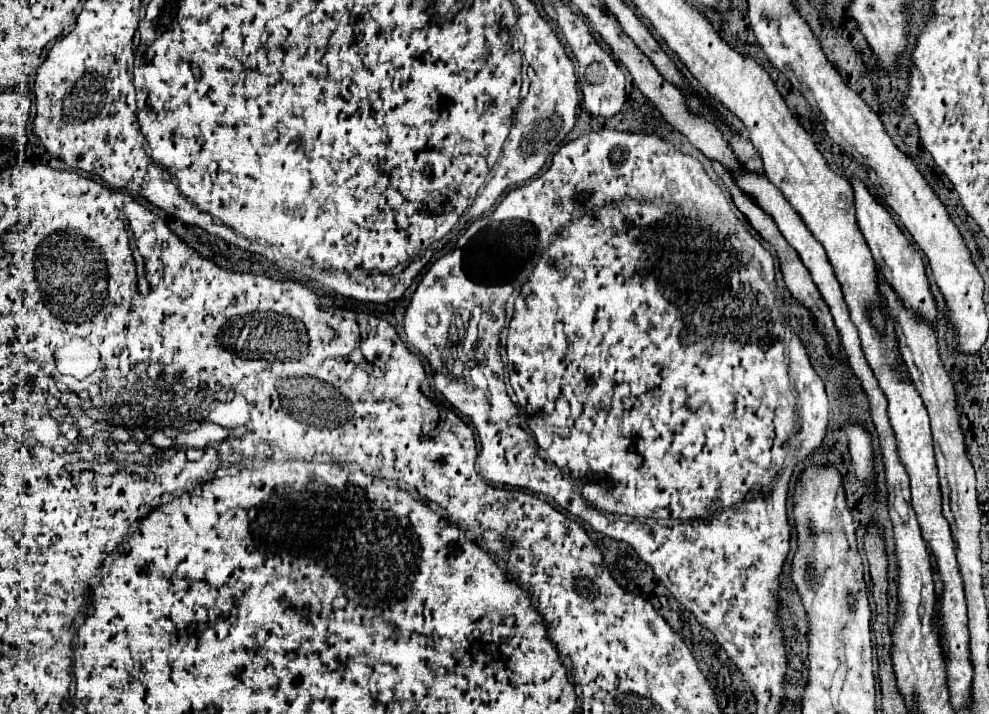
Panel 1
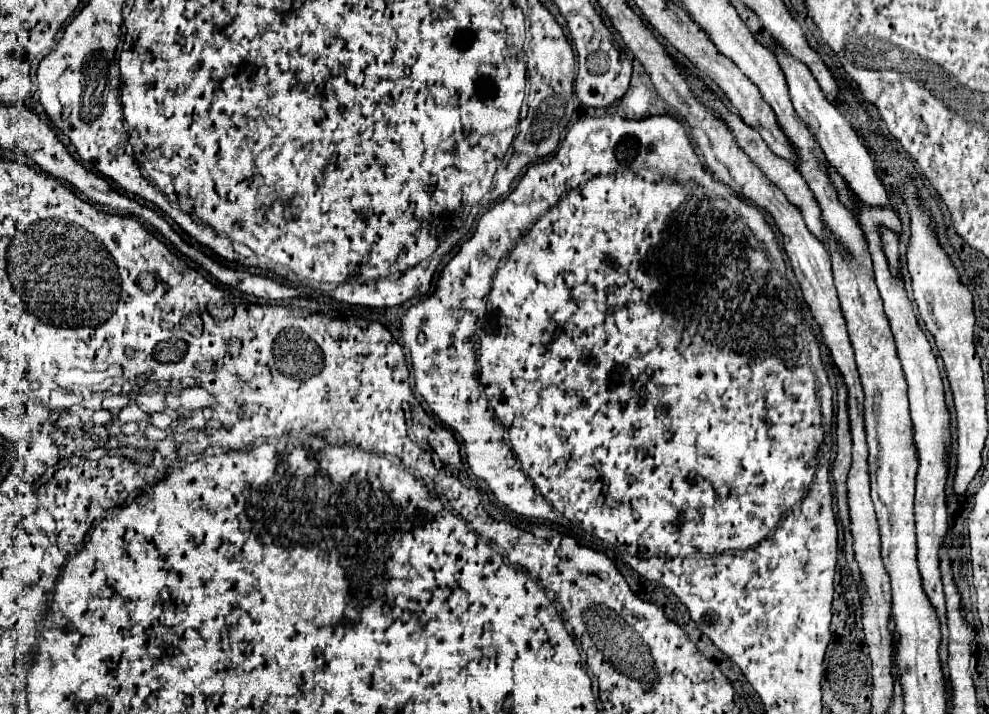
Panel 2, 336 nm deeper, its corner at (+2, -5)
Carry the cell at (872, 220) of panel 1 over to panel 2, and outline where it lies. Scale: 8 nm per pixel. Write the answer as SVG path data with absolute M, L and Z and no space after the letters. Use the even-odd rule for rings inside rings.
M779 45L775 47L773 53L775 53L775 59L777 59L783 75L785 75L791 103L797 109L797 115L807 123L809 131L813 133L813 137L821 145L823 153L827 155L829 165L833 165L835 171L841 173L841 177L847 181L849 189L853 193L857 193L857 197L863 203L873 205L873 207L883 207L883 205L891 207L891 201L889 201L889 197L887 197L887 193L883 189L883 183L881 183L881 179L875 173L873 159L871 159L869 151L865 149L865 145L861 143L861 139L857 137L857 133L853 131L853 127L847 121L847 117L823 95L821 87L815 83L815 77L805 67L805 63L801 63L799 59L795 59L787 51L783 51L783 47L779 47Z

